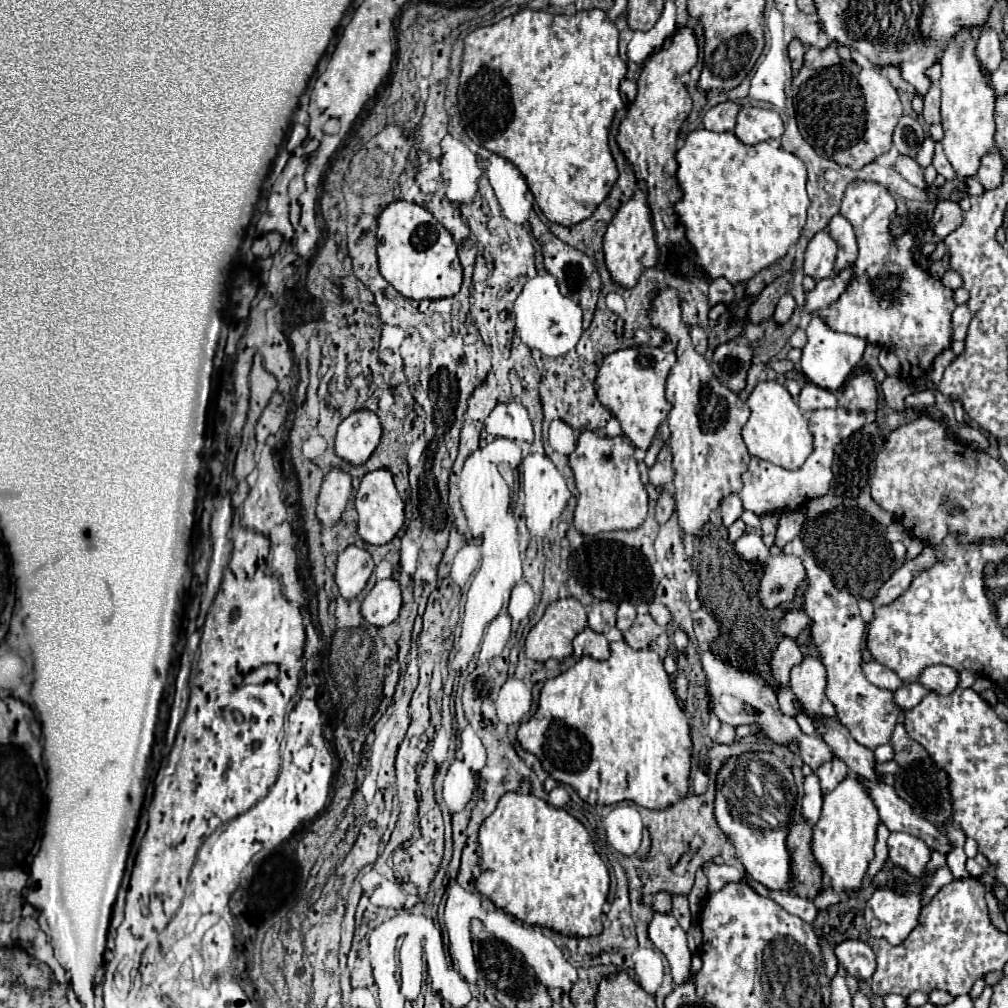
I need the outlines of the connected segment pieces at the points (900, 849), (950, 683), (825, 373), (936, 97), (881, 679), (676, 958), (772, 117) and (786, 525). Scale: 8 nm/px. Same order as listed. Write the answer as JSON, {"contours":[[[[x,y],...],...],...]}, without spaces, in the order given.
{"contours":[[[[890,833],[888,837],[890,859],[896,867],[904,869],[910,877],[922,877],[930,859],[928,845],[910,833]]],[[[932,665],[924,669],[924,673],[920,675],[920,683],[930,691],[948,695],[958,687],[960,673],[956,669],[950,669],[948,665]]],[[[812,313],[812,319],[806,327],[806,335],[808,335],[808,343],[802,349],[802,361],[800,361],[804,375],[818,387],[840,391],[848,381],[848,377],[854,373],[854,369],[860,365],[868,341],[862,341],[862,337],[854,337],[848,333],[832,331],[826,325],[826,321],[816,313]]],[[[932,87],[928,89],[928,93],[924,95],[924,111],[922,117],[928,125],[940,123],[940,89]]],[[[870,661],[870,663],[862,663],[862,671],[864,675],[868,677],[870,683],[874,683],[876,687],[884,687],[884,689],[890,689],[890,691],[896,691],[900,689],[902,681],[898,679],[898,675],[890,669],[886,669],[884,665],[878,665],[876,661]]],[[[654,913],[654,919],[650,923],[650,939],[656,949],[664,953],[664,957],[670,963],[672,979],[676,985],[682,981],[690,981],[690,967],[692,967],[692,953],[686,943],[686,933],[678,925],[678,921],[672,915]]],[[[744,105],[738,115],[738,125],[734,129],[734,135],[744,145],[756,145],[756,143],[778,143],[784,133],[782,119],[774,109],[760,109],[752,105]]],[[[800,509],[784,511],[780,515],[780,521],[778,521],[778,531],[776,531],[774,545],[776,547],[784,547],[786,543],[790,543],[800,533],[802,523],[804,523],[804,513]]]]}

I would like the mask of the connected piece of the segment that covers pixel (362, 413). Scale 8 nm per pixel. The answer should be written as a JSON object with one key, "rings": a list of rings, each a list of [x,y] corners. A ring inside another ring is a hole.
{"rings":[[[358,409],[350,413],[338,425],[336,453],[354,465],[362,465],[380,441],[380,419],[370,409]]]}

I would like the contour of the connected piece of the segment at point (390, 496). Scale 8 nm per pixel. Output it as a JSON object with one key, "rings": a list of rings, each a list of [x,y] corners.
{"rings":[[[376,469],[362,477],[360,489],[356,493],[356,511],[358,511],[358,533],[370,545],[384,545],[392,541],[398,529],[404,525],[404,501],[400,499],[392,473],[388,469]]]}

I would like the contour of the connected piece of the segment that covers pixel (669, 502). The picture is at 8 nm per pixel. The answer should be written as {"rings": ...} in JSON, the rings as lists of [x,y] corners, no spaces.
{"rings":[[[662,491],[660,499],[656,503],[656,521],[666,523],[670,519],[672,511],[674,511],[674,499],[672,499],[672,495],[668,491]]]}

